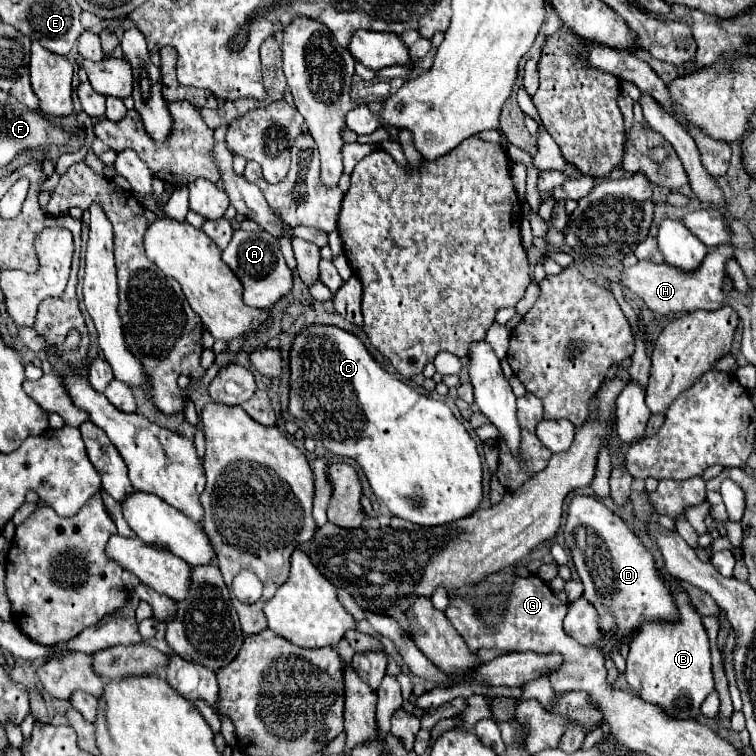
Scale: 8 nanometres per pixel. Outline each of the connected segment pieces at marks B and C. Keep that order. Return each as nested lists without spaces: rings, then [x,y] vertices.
[[[665,578],[665,582],[675,596],[681,622],[647,622],[647,626],[643,626],[643,630],[631,638],[625,678],[643,702],[659,706],[667,716],[697,718],[701,714],[701,704],[715,688],[711,676],[709,638],[701,624],[701,616],[691,610],[687,594],[679,590],[679,584],[673,578]]]
[[[307,326],[293,342],[293,348],[291,348],[291,400],[289,400],[289,412],[295,416],[295,420],[299,420],[301,424],[305,424],[311,434],[317,438],[317,440],[323,440],[323,446],[335,454],[335,456],[343,456],[343,458],[355,458],[361,468],[365,470],[367,478],[369,478],[369,484],[377,496],[379,502],[383,502],[389,512],[397,518],[403,518],[403,520],[409,520],[413,524],[423,524],[423,526],[439,526],[439,524],[449,524],[449,522],[455,522],[459,518],[465,518],[469,514],[473,514],[481,500],[483,500],[483,468],[481,468],[481,458],[479,458],[479,452],[477,452],[477,444],[475,440],[467,434],[467,430],[463,428],[463,424],[453,416],[451,408],[443,402],[443,400],[433,400],[433,398],[427,398],[419,392],[415,392],[411,386],[407,386],[405,382],[397,380],[393,374],[385,372],[373,358],[371,354],[365,350],[363,342],[337,328],[337,326]]]

